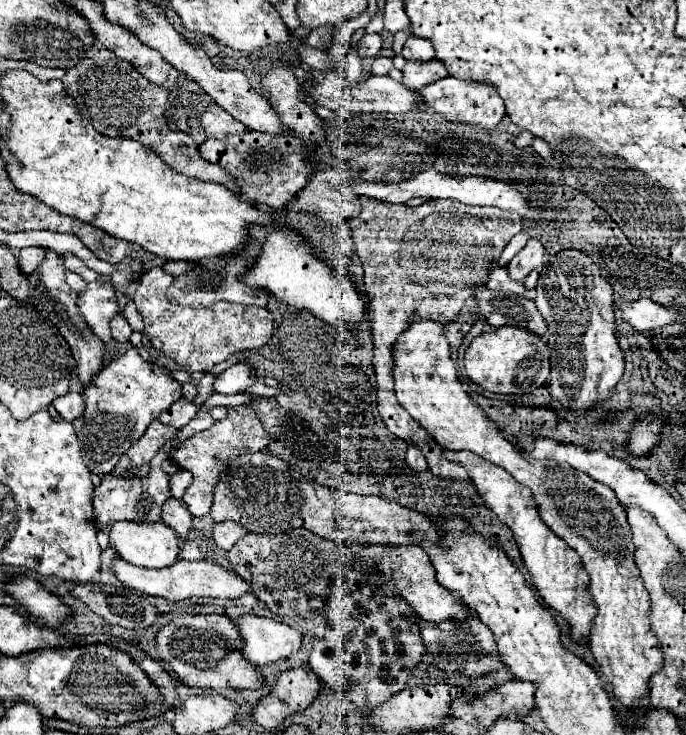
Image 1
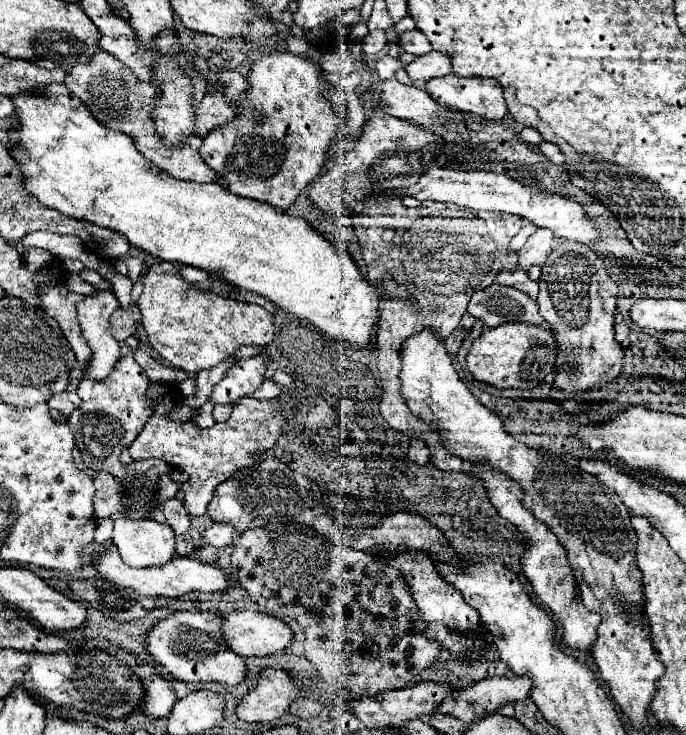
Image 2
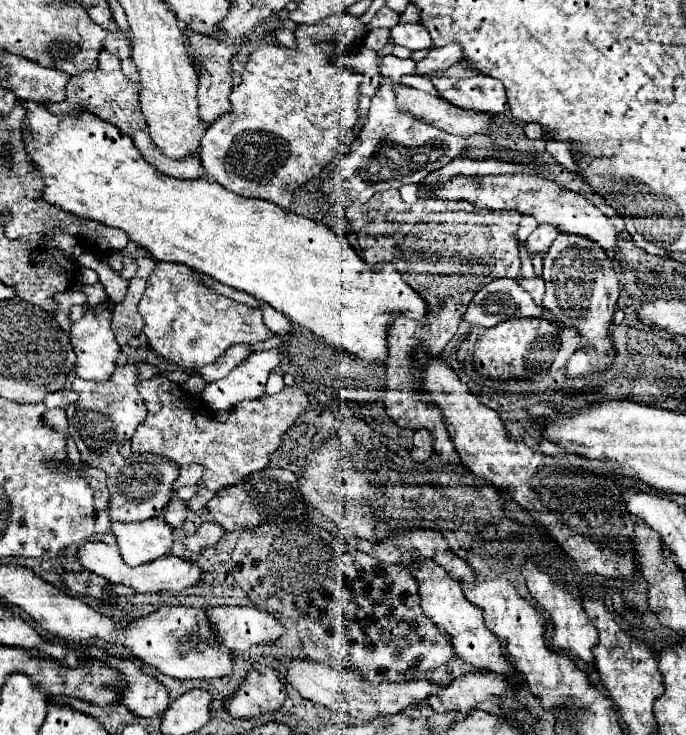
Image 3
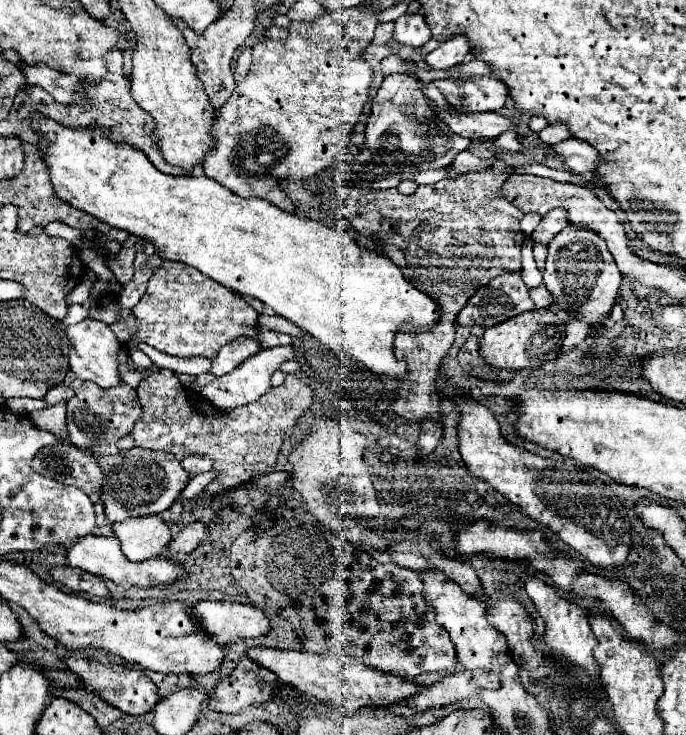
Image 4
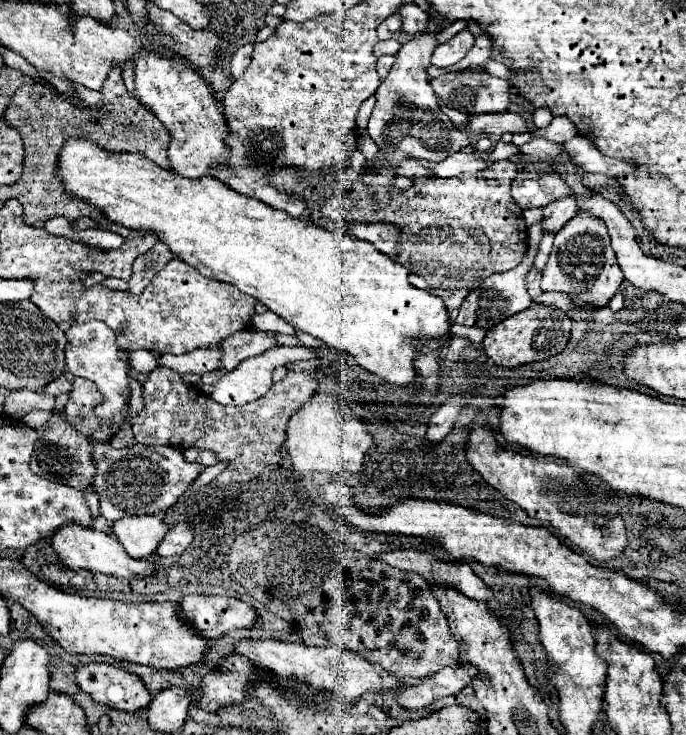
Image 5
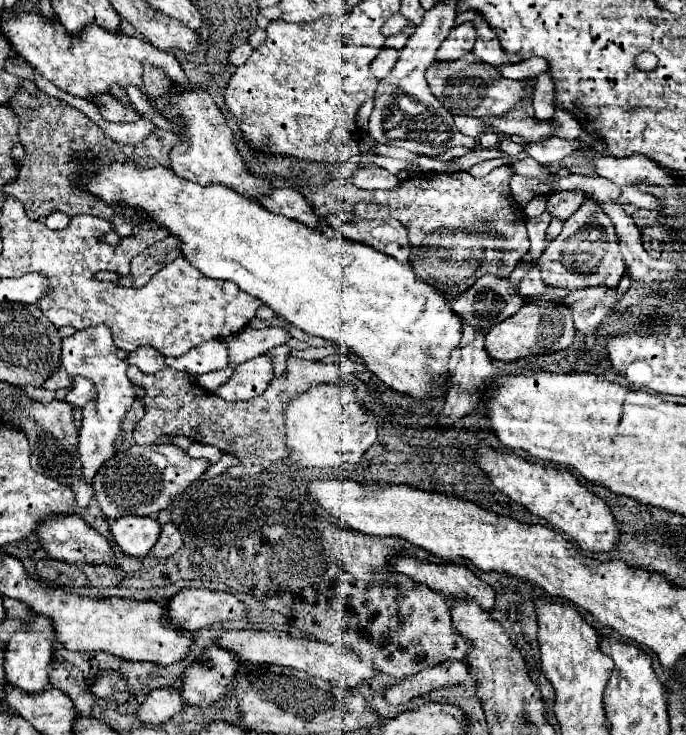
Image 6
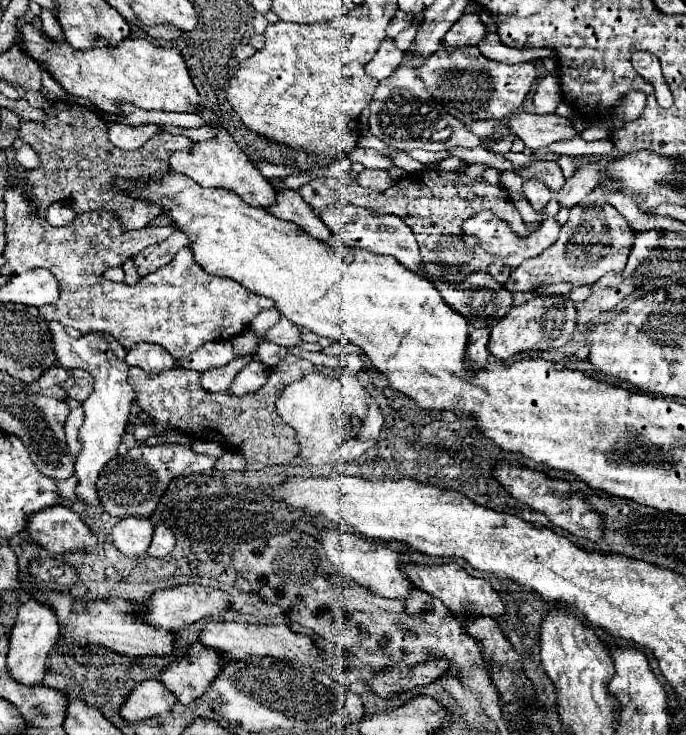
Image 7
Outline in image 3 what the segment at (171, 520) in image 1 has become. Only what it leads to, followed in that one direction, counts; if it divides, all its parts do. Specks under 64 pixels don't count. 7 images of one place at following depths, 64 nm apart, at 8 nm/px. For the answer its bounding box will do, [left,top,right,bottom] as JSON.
[164,496,186,528]

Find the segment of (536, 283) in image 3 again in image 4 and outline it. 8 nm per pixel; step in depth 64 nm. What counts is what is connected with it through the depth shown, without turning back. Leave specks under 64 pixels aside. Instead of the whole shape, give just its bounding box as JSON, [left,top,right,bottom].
[530,282,550,308]

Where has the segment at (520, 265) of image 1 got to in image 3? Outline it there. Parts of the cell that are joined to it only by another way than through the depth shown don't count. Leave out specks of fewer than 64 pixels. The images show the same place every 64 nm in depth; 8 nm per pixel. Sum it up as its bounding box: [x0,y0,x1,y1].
[526,224,558,258]

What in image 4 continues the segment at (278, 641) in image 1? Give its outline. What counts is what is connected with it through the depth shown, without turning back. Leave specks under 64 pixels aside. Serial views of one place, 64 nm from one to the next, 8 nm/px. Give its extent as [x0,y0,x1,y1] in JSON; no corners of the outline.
[192,602,270,646]

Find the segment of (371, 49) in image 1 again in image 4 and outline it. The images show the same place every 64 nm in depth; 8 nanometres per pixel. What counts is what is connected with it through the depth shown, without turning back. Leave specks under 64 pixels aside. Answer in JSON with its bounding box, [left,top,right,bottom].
[372,22,394,44]

